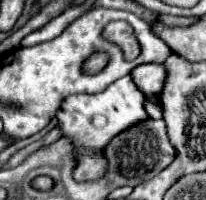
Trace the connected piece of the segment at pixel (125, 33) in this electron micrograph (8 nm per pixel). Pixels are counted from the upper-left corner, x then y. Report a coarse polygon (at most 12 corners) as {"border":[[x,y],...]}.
{"border":[[122,21],[106,27],[106,37],[118,43],[124,57],[138,55],[138,41],[132,27]]}

